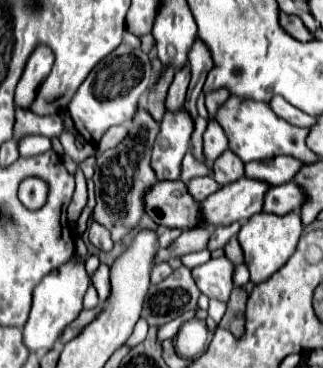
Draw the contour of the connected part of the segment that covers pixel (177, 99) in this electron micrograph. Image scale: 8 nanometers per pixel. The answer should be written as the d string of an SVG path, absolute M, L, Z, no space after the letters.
M188 65L184 69L178 69L174 75L174 81L168 89L168 97L166 97L166 109L176 111L184 107L184 99L186 99L186 89L190 83L190 69Z

